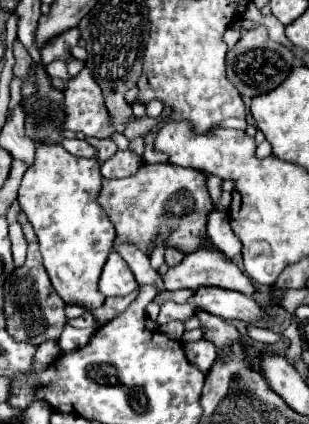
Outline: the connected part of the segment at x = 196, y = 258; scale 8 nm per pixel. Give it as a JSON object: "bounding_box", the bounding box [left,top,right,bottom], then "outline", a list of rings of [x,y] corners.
{"bounding_box":[162,244,256,296],"outline":[[[204,244],[198,252],[194,250],[192,254],[184,256],[184,260],[180,264],[170,266],[168,272],[162,276],[162,280],[164,280],[166,290],[182,290],[182,288],[192,288],[194,290],[194,288],[200,288],[200,286],[220,286],[220,288],[228,288],[228,290],[238,290],[246,296],[252,296],[256,292],[250,278],[234,262],[230,262],[216,246],[212,248],[210,244],[208,244],[208,248]]]}

